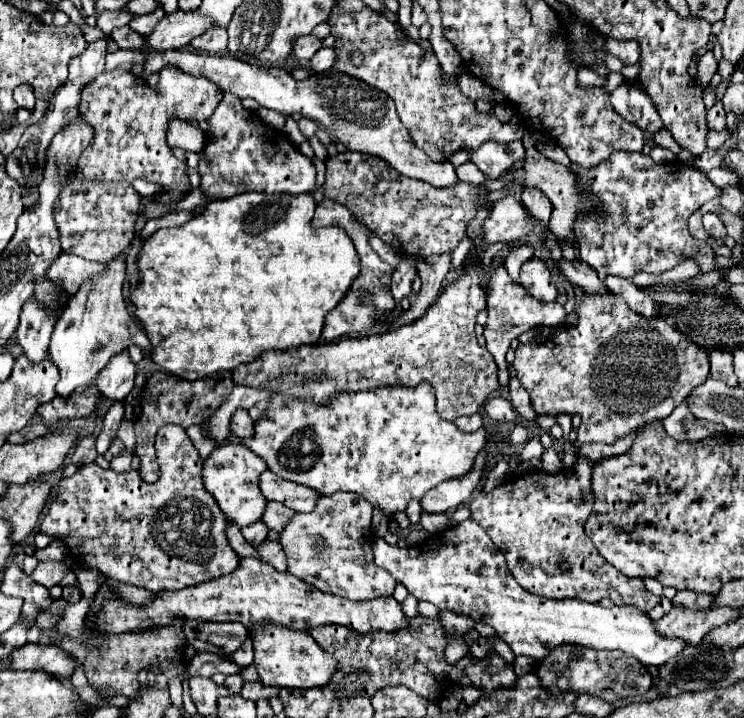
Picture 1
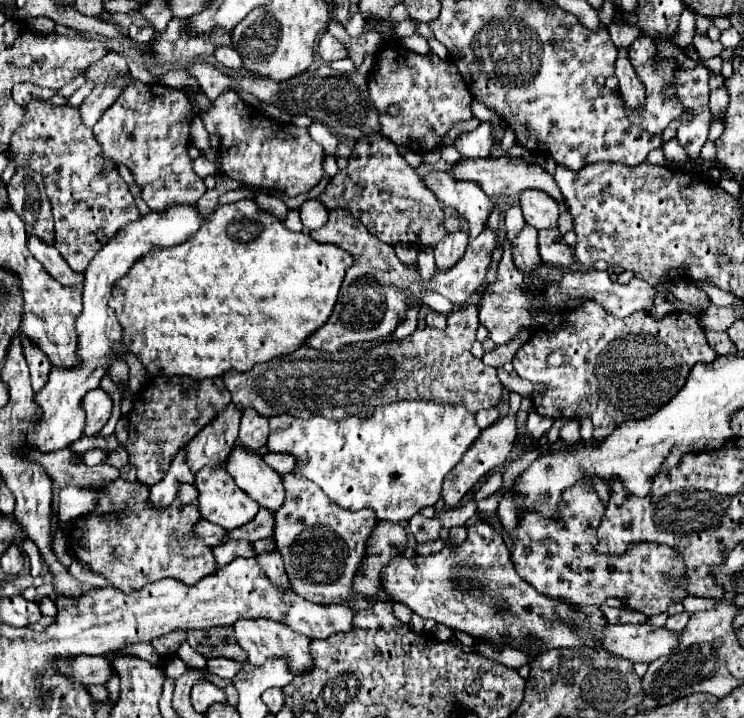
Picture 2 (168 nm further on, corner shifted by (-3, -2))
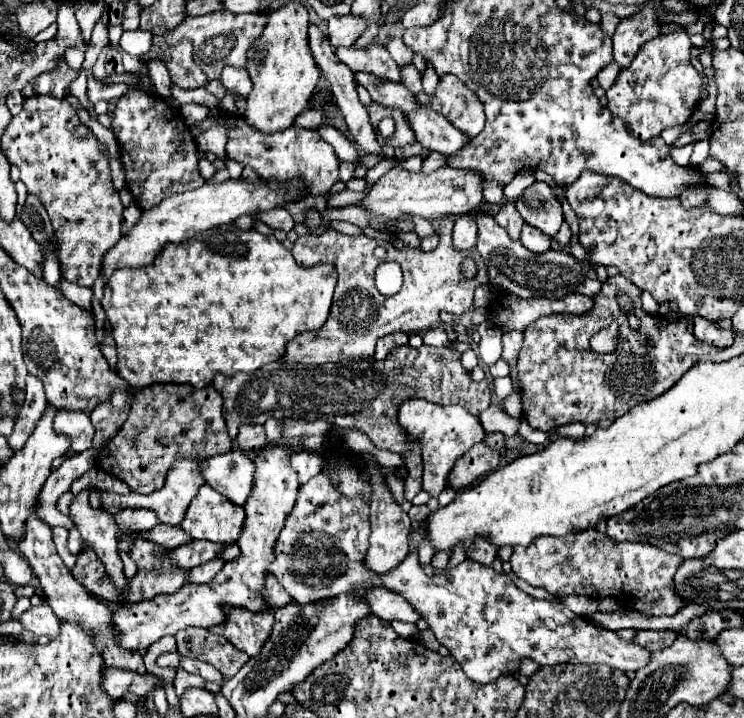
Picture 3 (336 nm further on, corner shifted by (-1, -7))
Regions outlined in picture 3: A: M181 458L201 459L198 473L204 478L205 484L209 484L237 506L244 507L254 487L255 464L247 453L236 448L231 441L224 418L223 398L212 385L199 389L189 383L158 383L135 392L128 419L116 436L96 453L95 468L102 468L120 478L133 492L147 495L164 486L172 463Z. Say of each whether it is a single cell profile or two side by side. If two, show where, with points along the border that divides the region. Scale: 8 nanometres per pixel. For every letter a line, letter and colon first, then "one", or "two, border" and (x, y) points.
A: two, border (234, 447), (229, 451), (201, 459)

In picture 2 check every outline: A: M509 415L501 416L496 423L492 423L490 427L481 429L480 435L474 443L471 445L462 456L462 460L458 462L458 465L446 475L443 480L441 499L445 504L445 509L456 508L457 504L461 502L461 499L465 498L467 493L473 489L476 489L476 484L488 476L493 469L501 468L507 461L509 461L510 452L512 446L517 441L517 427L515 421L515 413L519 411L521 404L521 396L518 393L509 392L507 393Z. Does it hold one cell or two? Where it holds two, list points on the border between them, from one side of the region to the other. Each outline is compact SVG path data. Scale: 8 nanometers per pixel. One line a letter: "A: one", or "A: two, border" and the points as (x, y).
A: one

